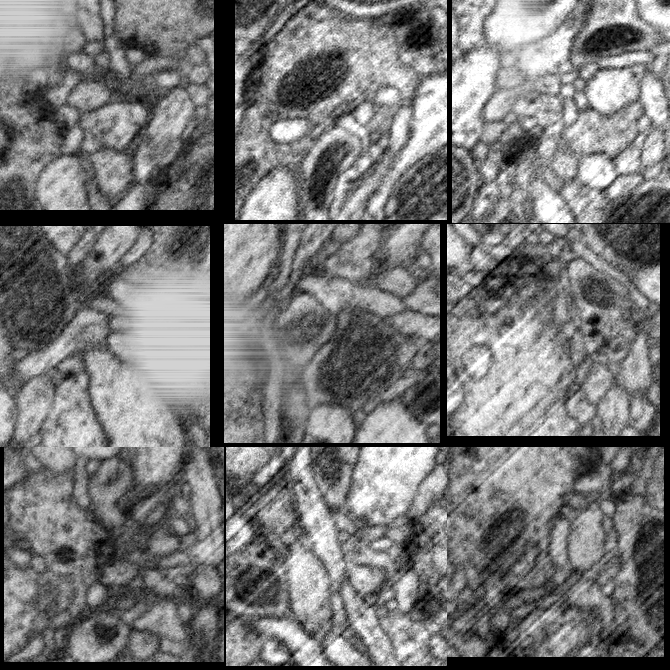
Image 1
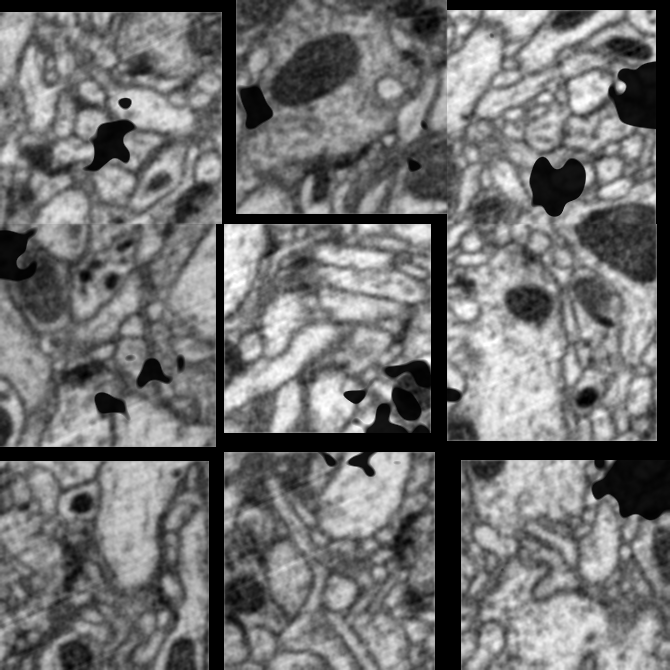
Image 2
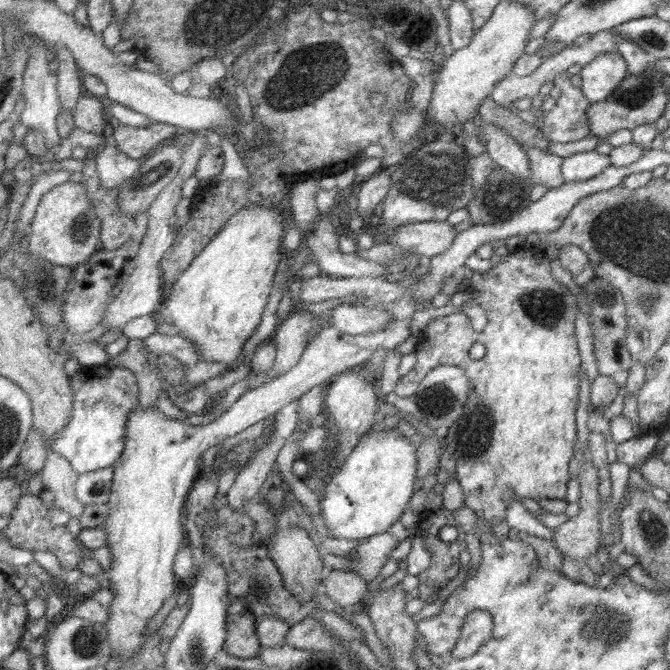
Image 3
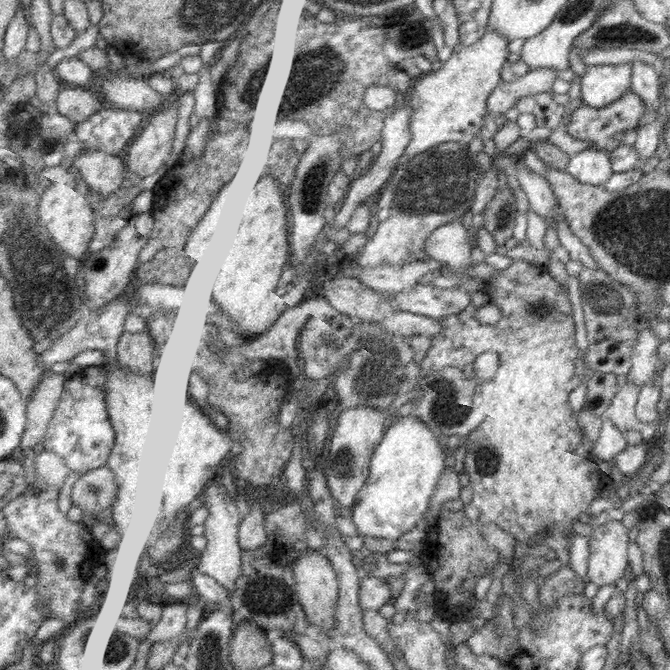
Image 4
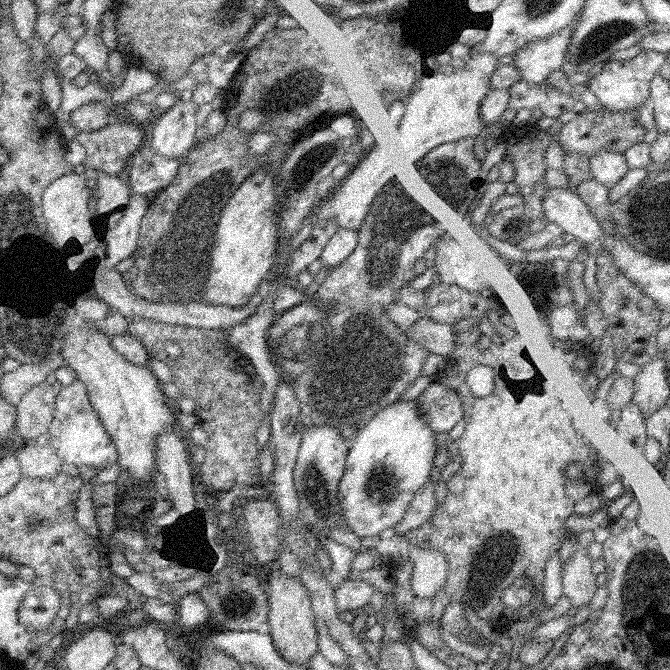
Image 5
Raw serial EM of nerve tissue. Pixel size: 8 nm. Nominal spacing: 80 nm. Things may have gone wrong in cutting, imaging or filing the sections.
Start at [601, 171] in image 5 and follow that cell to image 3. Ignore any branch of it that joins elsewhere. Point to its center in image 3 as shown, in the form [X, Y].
[580, 167]

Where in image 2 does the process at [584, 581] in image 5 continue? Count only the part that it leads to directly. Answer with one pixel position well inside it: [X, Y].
[598, 552]

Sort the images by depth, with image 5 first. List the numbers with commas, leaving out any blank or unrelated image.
5, 1, 4, 2, 3

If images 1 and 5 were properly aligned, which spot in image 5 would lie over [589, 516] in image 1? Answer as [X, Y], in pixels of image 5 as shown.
[580, 540]

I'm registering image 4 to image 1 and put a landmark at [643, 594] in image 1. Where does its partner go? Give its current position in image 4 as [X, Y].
[669, 616]

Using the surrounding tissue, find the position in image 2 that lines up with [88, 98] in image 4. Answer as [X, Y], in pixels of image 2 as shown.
[105, 116]

